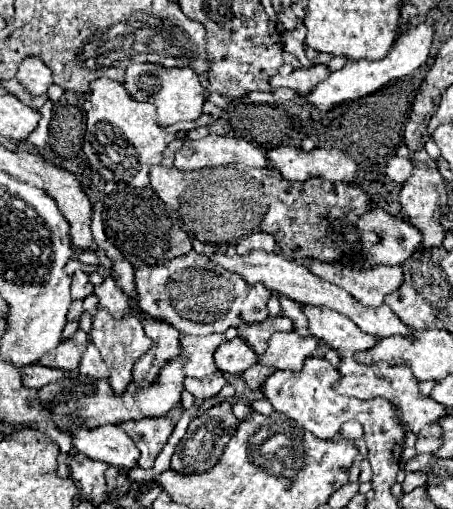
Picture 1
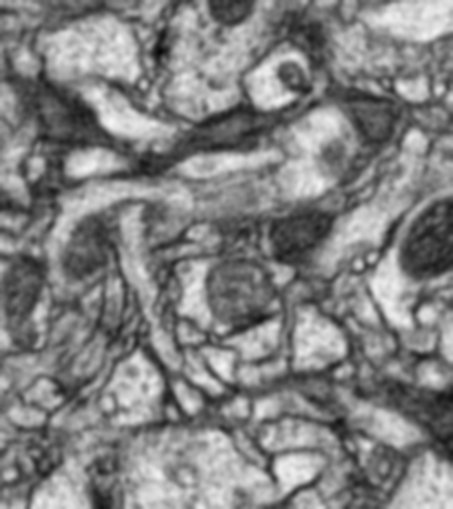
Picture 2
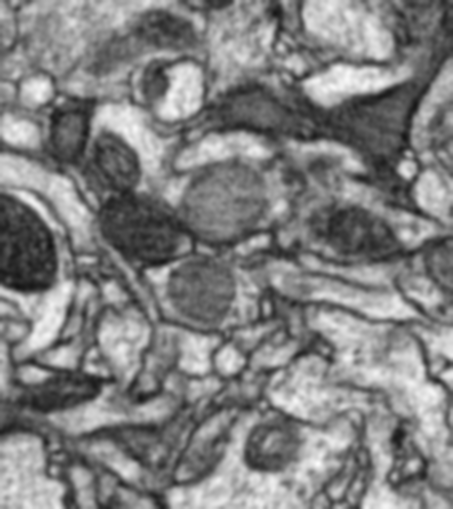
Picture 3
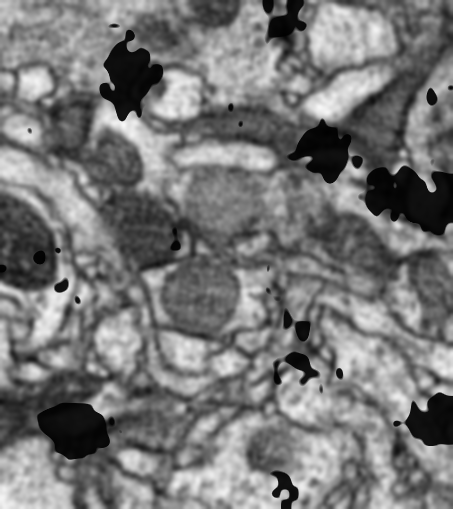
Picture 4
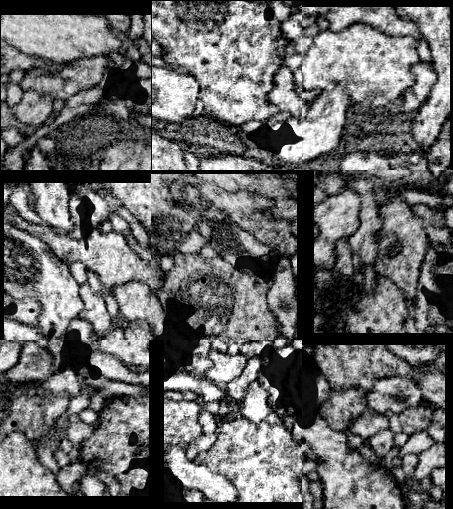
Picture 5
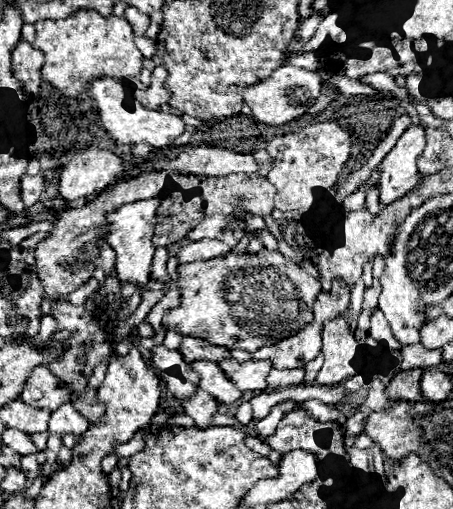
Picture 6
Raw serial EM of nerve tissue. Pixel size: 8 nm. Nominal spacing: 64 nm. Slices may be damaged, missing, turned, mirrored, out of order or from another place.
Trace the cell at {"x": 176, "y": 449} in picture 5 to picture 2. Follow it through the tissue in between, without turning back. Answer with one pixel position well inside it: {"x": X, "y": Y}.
{"x": 296, "y": 469}

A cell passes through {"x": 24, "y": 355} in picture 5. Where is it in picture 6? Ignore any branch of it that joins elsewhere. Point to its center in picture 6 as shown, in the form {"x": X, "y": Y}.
{"x": 403, "y": 386}

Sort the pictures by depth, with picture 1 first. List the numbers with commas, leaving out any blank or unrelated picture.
1, 3, 4, 2, 6, 5

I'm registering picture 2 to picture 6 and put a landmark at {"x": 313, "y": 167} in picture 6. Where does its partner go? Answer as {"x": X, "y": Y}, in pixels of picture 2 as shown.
{"x": 319, "y": 162}

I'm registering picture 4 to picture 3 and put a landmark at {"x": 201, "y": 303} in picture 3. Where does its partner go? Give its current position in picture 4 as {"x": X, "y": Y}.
{"x": 199, "y": 308}

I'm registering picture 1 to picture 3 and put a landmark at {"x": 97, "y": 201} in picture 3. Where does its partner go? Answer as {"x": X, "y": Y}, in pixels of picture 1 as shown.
{"x": 99, "y": 197}

